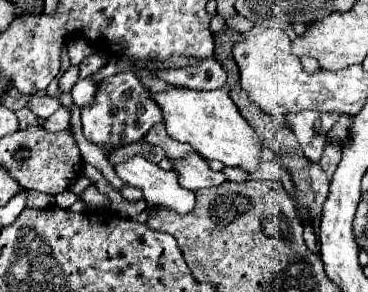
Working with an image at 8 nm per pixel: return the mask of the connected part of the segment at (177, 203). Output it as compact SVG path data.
M133 156L113 168L127 186L143 192L149 206L165 206L177 214L195 210L195 194L179 184L179 174L175 170L161 170L143 156Z

